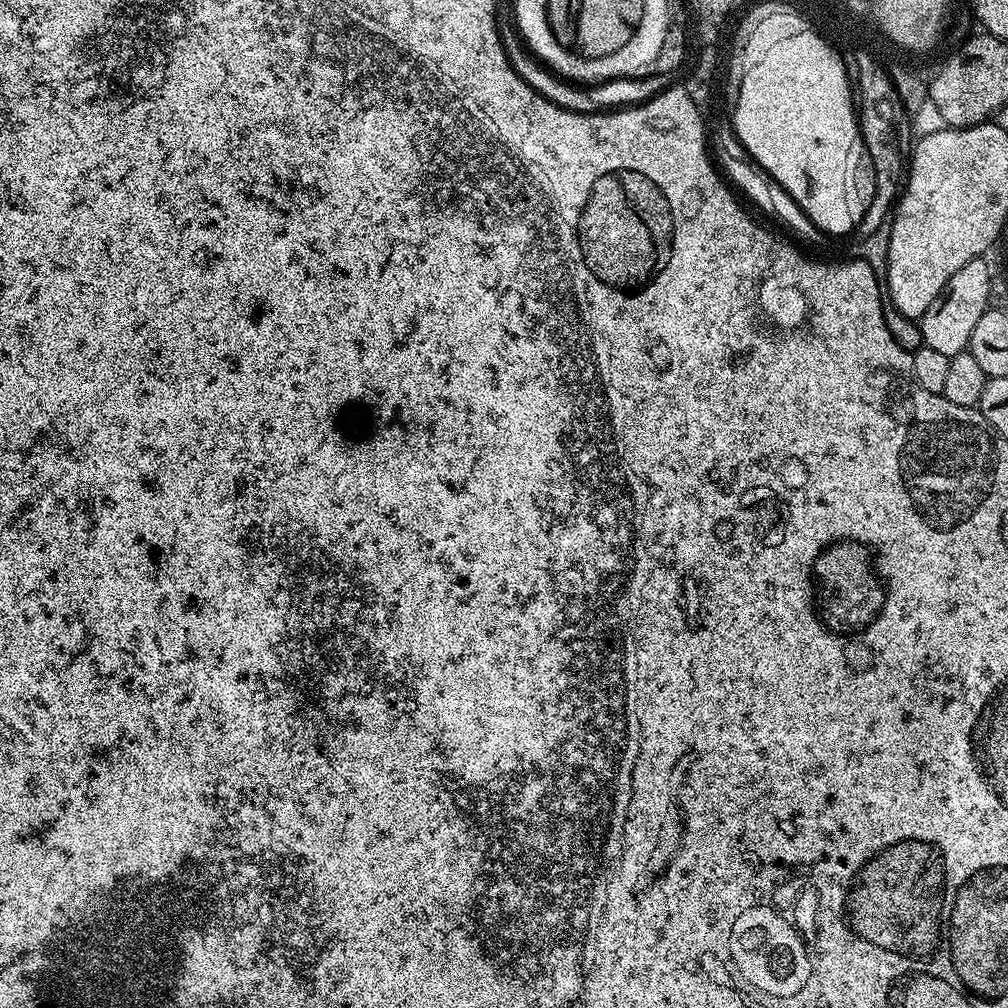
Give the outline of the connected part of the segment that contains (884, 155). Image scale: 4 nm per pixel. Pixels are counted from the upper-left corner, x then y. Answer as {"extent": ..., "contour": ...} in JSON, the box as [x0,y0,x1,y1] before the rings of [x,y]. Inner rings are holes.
{"extent":[854,63,906,237],"contour":[[[873,63],[867,67],[867,76],[855,77],[854,84],[864,96],[858,100],[858,136],[862,141],[862,148],[868,151],[868,160],[872,163],[872,201],[867,201],[864,216],[860,219],[858,232],[861,237],[874,234],[878,226],[882,226],[889,219],[894,205],[898,200],[898,193],[902,188],[902,177],[906,172],[906,160],[900,157],[900,144],[896,141],[896,110],[898,99],[896,88],[885,68],[885,65]]]}

